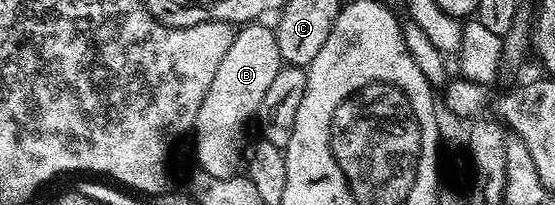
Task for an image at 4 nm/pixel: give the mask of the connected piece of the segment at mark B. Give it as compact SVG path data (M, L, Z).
M252 21L236 30L233 45L225 52L221 66L209 84L209 93L205 93L201 109L197 109L193 136L198 170L209 173L209 177L222 179L228 179L240 170L245 159L243 138L247 135L247 122L258 116L269 84L284 65L277 49L277 37L270 26L266 27L263 21Z

